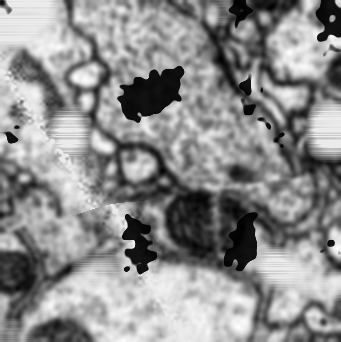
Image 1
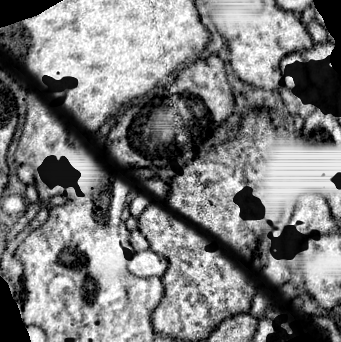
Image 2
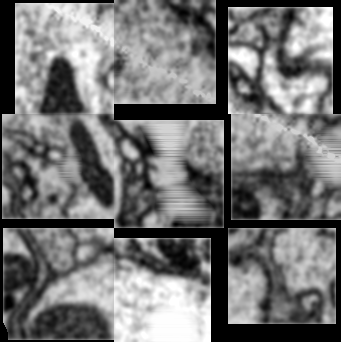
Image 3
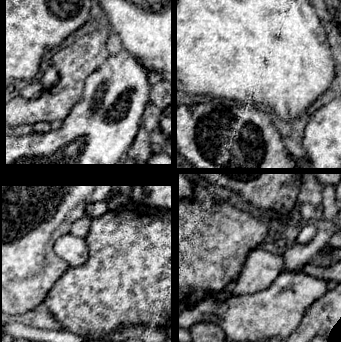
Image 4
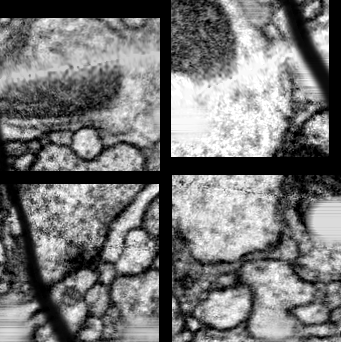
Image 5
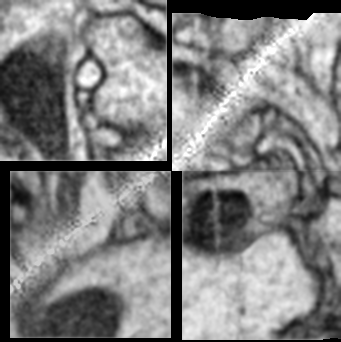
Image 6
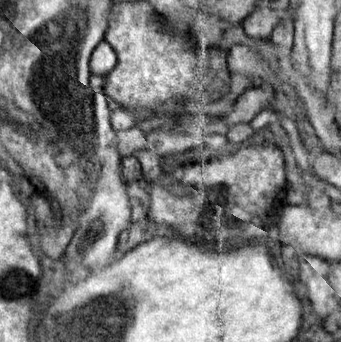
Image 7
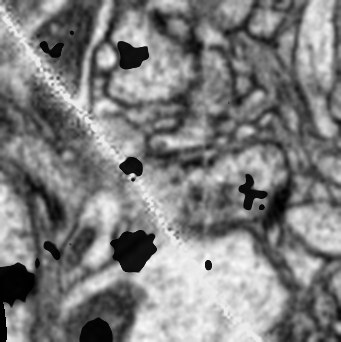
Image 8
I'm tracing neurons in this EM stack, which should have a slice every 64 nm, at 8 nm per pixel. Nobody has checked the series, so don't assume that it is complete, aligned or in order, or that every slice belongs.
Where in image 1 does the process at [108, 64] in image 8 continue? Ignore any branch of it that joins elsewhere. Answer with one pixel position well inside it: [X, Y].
[87, 76]

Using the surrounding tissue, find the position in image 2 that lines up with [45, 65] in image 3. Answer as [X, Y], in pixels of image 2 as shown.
[75, 304]

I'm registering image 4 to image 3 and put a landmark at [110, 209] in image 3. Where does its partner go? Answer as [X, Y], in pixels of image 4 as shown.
[129, 95]

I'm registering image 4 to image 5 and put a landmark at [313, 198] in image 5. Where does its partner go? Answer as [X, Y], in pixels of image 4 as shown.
[232, 137]

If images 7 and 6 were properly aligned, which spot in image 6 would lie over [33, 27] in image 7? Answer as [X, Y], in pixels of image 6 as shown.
[20, 40]

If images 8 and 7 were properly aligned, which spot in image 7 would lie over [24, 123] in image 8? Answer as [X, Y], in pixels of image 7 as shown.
[27, 123]

